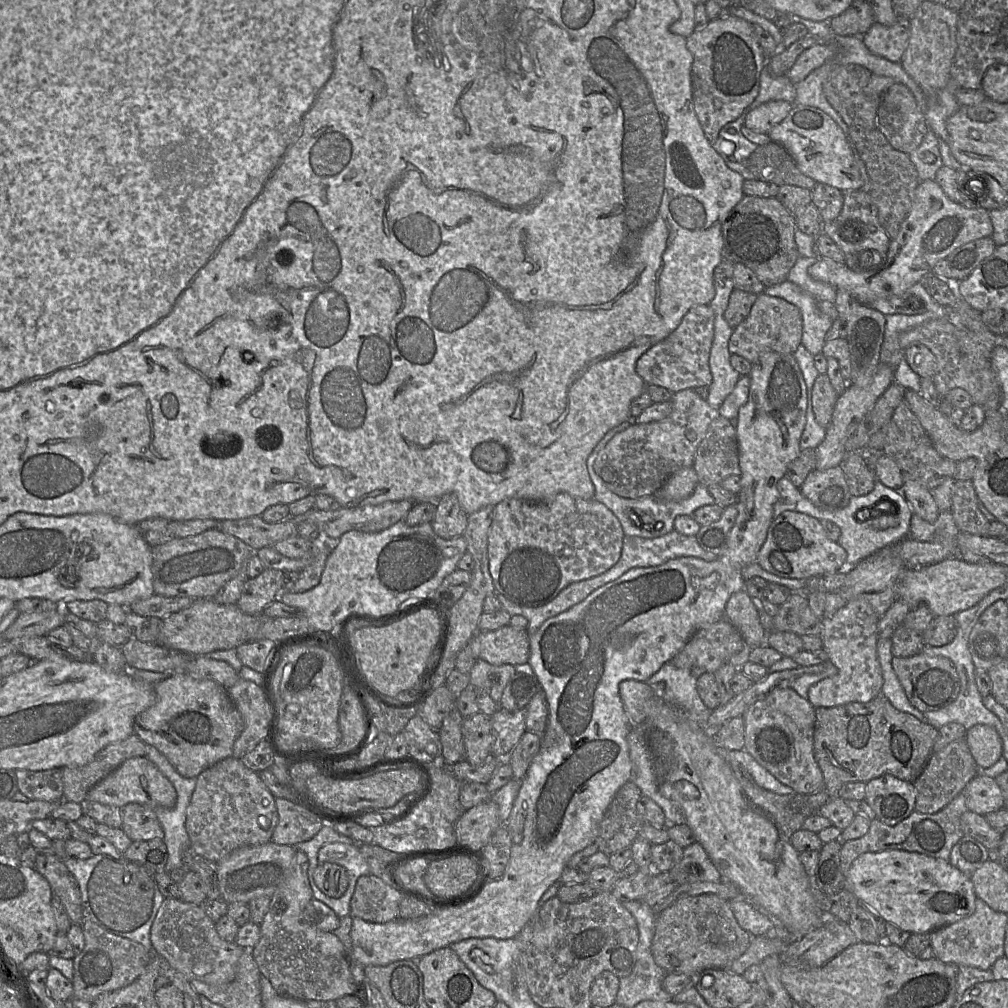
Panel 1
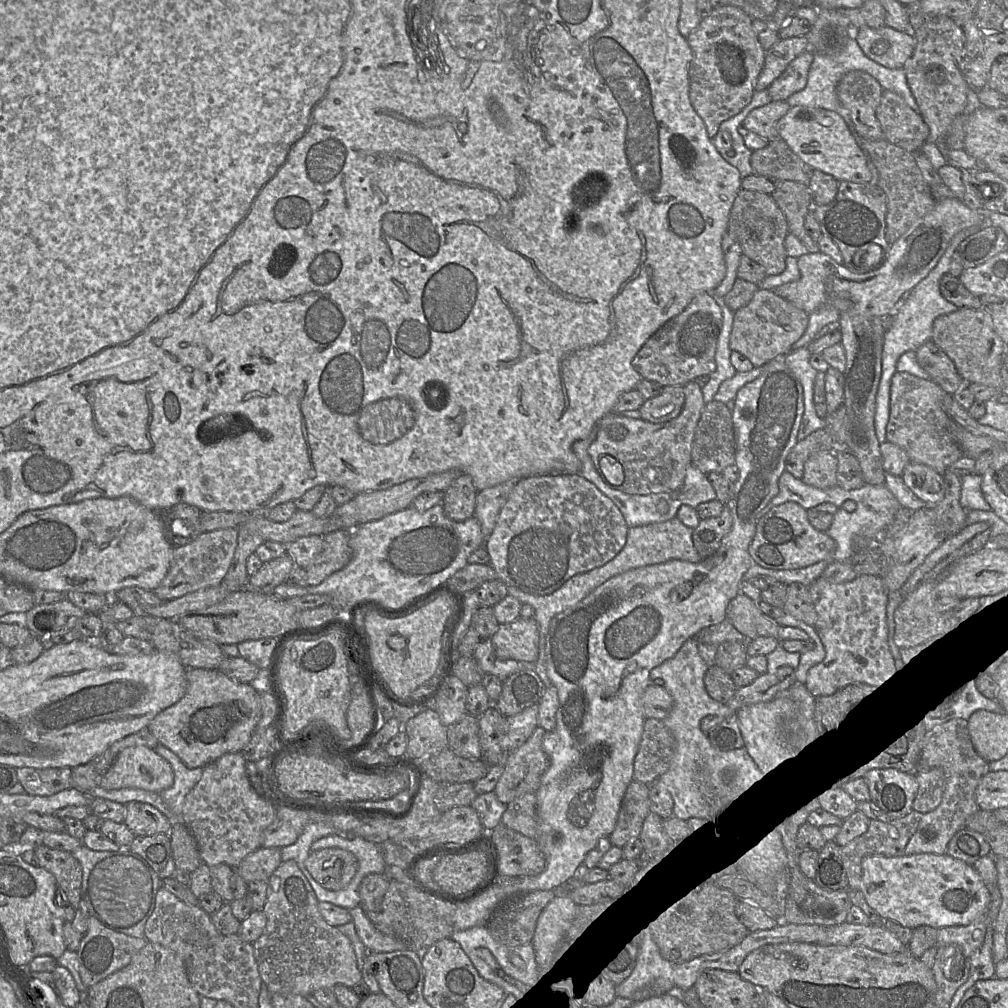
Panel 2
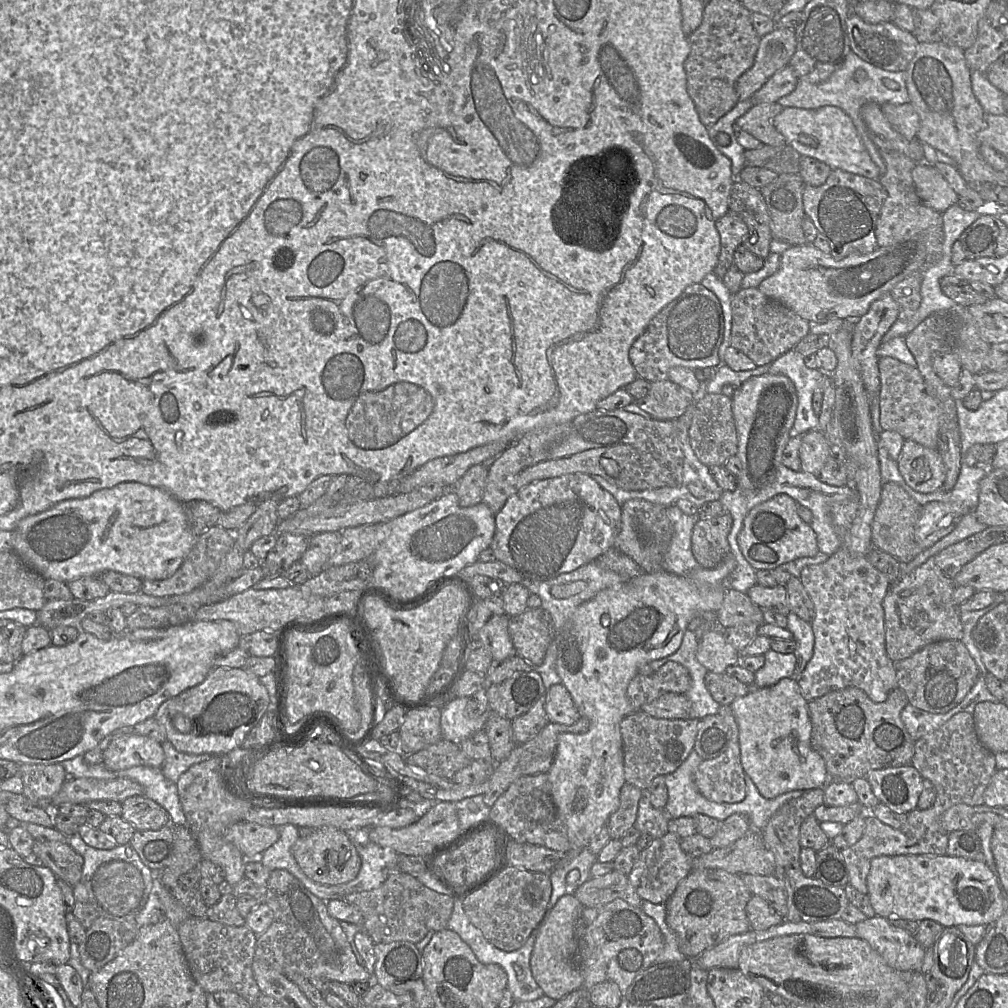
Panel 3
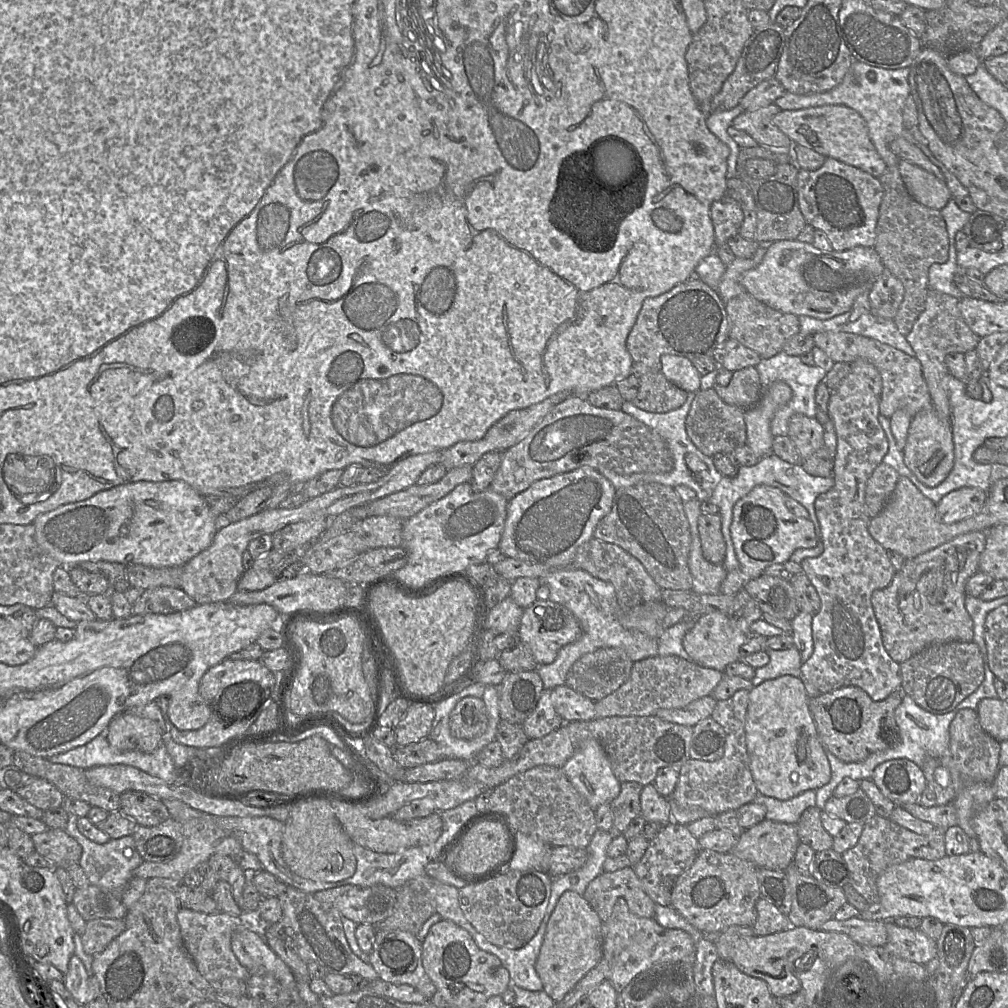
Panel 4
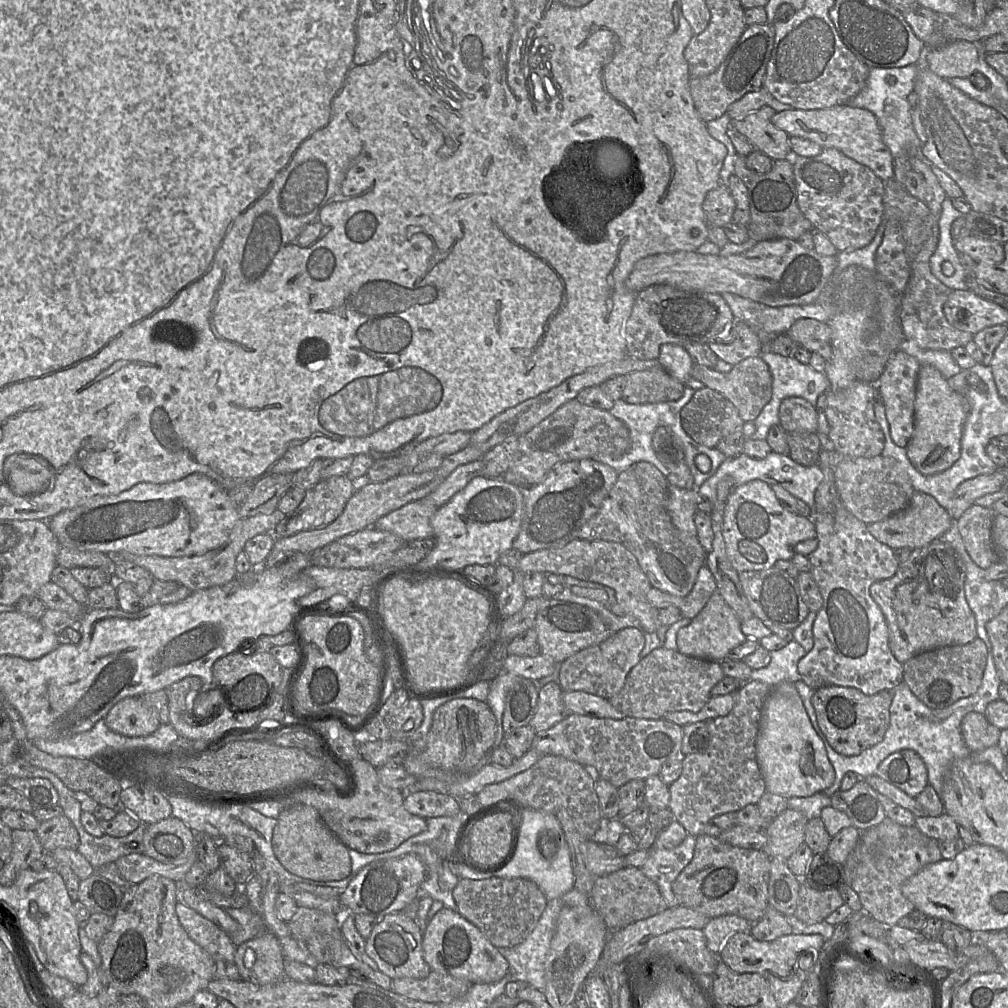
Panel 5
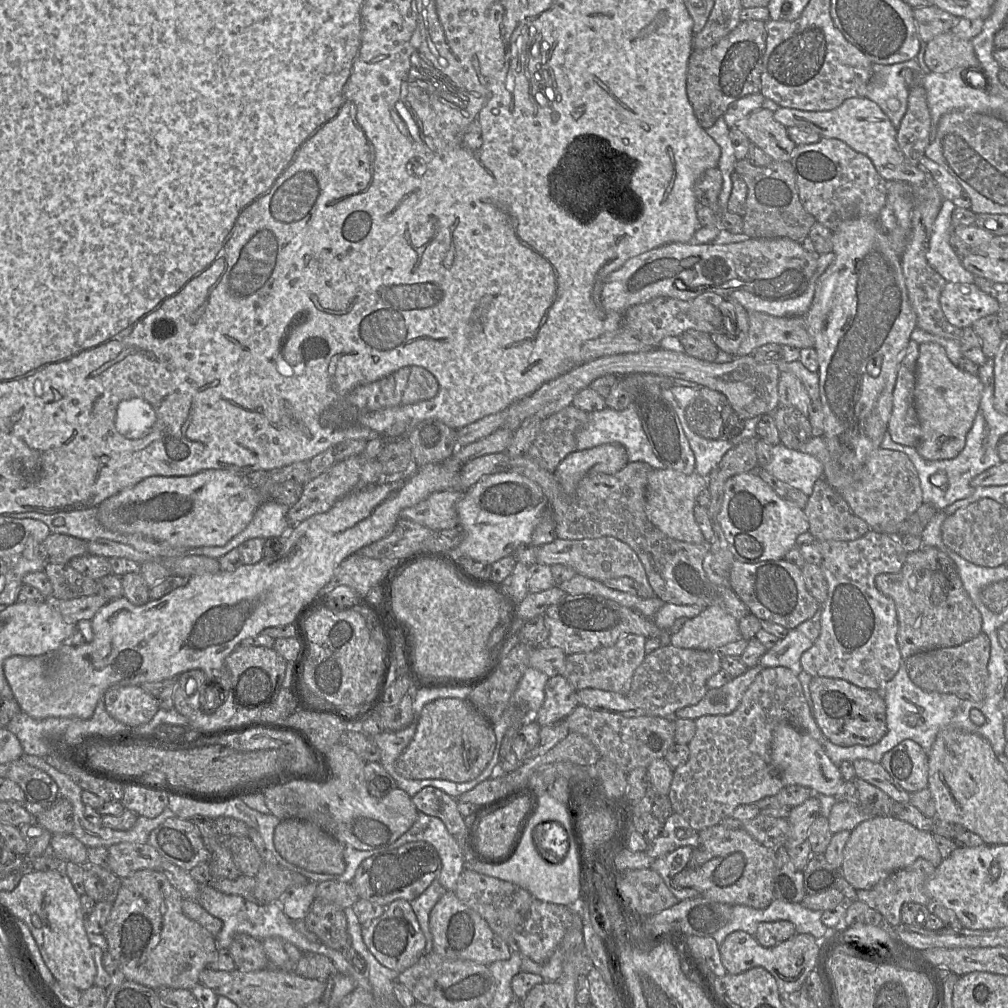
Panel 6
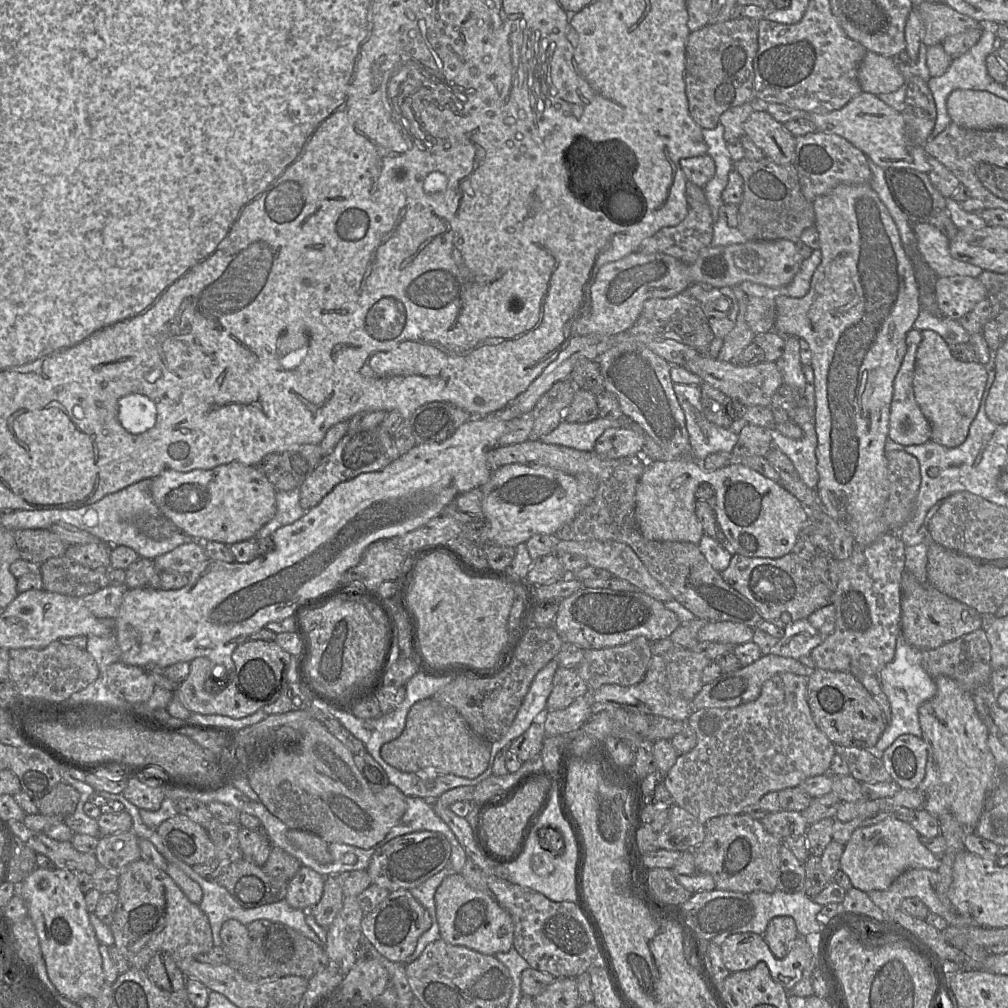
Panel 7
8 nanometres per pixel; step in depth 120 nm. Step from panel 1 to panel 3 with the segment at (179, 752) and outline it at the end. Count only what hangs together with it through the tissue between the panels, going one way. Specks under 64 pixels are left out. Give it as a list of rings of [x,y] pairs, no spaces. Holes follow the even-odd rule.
[[[214,667],[200,684],[166,700],[154,718],[164,728],[166,740],[176,750],[187,754],[226,755],[241,748],[247,734],[269,709],[270,696],[255,674],[245,668]],[[176,714],[185,716],[191,730],[179,732],[172,724]]]

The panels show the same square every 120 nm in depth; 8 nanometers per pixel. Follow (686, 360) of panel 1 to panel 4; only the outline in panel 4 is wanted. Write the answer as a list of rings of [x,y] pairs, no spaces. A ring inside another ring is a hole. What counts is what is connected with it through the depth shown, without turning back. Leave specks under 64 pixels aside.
[[[697,277],[677,284],[668,292],[646,298],[631,329],[626,347],[632,358],[632,373],[638,377],[661,373],[664,354],[694,360],[713,356],[713,352],[729,339],[729,318],[725,302],[717,291]]]

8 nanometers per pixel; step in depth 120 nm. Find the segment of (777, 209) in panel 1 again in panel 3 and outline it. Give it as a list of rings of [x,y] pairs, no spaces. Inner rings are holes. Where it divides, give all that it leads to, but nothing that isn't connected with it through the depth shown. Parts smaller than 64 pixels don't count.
[[[735,180],[728,201],[729,211],[737,214],[747,226],[742,244],[764,261],[770,254],[772,234],[770,216],[759,189]]]

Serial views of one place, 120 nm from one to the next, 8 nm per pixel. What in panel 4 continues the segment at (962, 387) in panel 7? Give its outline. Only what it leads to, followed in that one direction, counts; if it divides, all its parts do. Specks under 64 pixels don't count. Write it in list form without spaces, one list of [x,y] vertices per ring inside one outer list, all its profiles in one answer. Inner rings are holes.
[[[934,409],[923,410],[912,419],[904,451],[904,463],[928,487],[937,487],[950,474],[955,460],[952,426],[943,422]]]

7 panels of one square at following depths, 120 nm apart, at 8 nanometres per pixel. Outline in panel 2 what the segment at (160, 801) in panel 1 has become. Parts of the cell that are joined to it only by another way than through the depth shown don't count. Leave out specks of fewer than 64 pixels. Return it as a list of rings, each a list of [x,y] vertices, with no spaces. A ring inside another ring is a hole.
[[[128,747],[121,751],[100,777],[99,786],[106,790],[137,788],[160,793],[170,788],[174,775],[170,763],[153,749]]]

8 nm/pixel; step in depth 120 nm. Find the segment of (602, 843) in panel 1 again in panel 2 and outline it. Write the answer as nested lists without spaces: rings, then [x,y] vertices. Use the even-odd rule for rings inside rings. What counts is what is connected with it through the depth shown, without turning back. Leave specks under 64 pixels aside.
[[[632,780],[621,801],[617,822],[608,839],[612,846],[622,848],[631,839],[639,838],[649,809],[649,786]]]

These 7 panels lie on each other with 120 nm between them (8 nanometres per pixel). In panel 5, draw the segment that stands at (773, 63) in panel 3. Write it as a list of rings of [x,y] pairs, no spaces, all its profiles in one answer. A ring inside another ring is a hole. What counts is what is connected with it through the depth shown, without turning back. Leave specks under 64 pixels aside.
[[[772,24],[747,25],[737,43],[713,73],[702,77],[690,77],[690,93],[694,106],[704,122],[719,118],[730,104],[746,93],[757,91],[763,86],[774,40],[775,30]]]

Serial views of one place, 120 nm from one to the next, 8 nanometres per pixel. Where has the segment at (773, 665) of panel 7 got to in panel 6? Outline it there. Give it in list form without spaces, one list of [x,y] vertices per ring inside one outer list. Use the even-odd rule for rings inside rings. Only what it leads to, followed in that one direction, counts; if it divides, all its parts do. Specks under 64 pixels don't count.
[[[757,664],[720,688],[707,689],[702,700],[679,709],[672,717],[696,720],[705,715],[729,715],[740,705],[744,693],[764,668]]]

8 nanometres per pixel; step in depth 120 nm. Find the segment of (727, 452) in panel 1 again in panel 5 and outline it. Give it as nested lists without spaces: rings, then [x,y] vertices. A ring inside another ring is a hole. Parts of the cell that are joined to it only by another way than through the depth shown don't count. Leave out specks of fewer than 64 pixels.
[[[703,387],[695,391],[681,409],[680,423],[693,441],[715,448],[730,434],[742,432],[745,422],[731,402],[720,393]]]

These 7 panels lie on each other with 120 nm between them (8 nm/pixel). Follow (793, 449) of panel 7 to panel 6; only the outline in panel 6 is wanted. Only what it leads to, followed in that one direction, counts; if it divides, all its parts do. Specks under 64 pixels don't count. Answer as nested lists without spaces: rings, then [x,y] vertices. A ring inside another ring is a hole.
[[[782,443],[771,448],[770,462],[760,468],[808,497],[816,481],[823,478],[823,465],[820,461],[801,451],[791,450]]]

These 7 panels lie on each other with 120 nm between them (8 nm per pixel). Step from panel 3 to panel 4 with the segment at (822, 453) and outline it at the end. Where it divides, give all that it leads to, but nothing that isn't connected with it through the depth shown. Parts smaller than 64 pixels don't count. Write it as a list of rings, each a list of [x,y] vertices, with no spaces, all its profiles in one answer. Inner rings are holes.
[[[793,415],[788,424],[788,435],[795,445],[801,462],[824,447],[824,429],[816,418]]]

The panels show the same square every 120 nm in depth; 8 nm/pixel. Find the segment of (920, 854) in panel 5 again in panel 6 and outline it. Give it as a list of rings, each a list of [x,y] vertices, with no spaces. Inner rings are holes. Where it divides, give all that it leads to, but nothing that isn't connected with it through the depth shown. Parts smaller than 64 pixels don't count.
[[[919,858],[911,865],[891,873],[871,889],[856,890],[857,898],[859,901],[866,903],[870,908],[882,914],[892,927],[896,927],[901,924],[901,907],[904,903],[918,903],[929,908],[931,912],[932,901],[927,896],[925,885],[935,872],[935,869],[936,867],[929,861]]]

